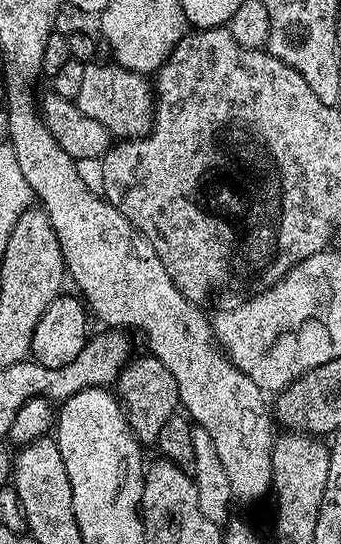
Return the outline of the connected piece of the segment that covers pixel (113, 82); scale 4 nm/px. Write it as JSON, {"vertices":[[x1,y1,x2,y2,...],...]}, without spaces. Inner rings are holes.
{"vertices":[[121,63,101,64,86,64,83,84,75,98,79,111,83,111,83,115,87,115,89,119,95,119,95,123,103,123,103,127,107,127,114,138,144,137,155,120,155,112,153,113,155,89,150,78,146,74,125,68]]}

